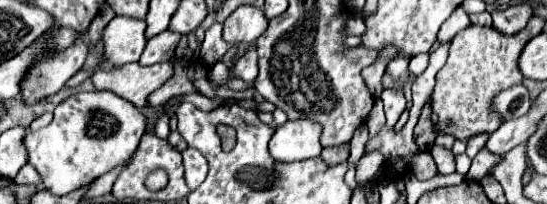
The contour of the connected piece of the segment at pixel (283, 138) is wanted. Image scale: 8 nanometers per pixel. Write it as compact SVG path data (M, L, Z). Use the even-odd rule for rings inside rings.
M307 119L287 121L271 137L269 153L275 161L283 161L283 163L317 157L323 149L319 143L319 135L321 135L321 127L313 121Z

